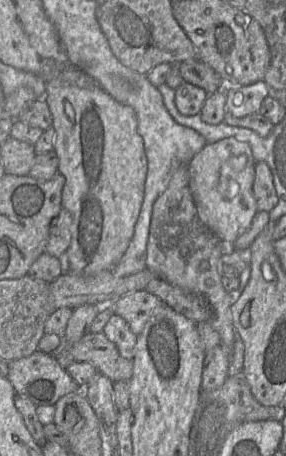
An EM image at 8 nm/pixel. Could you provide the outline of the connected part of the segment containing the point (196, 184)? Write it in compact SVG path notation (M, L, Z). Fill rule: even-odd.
M235 138L206 144L188 163L190 189L199 219L226 245L235 243L258 211L253 194L255 163L250 145Z

